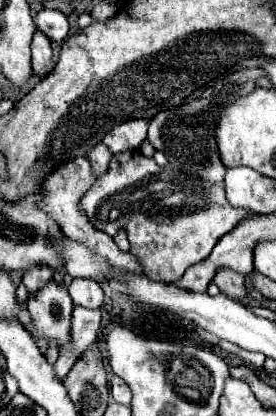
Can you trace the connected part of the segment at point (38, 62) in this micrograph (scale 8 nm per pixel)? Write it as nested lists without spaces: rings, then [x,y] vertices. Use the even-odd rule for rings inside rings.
[[[35,30],[33,34],[33,44],[31,44],[31,52],[33,52],[33,72],[43,78],[49,70],[49,62],[51,62],[51,40],[47,36],[43,36],[41,30]]]

